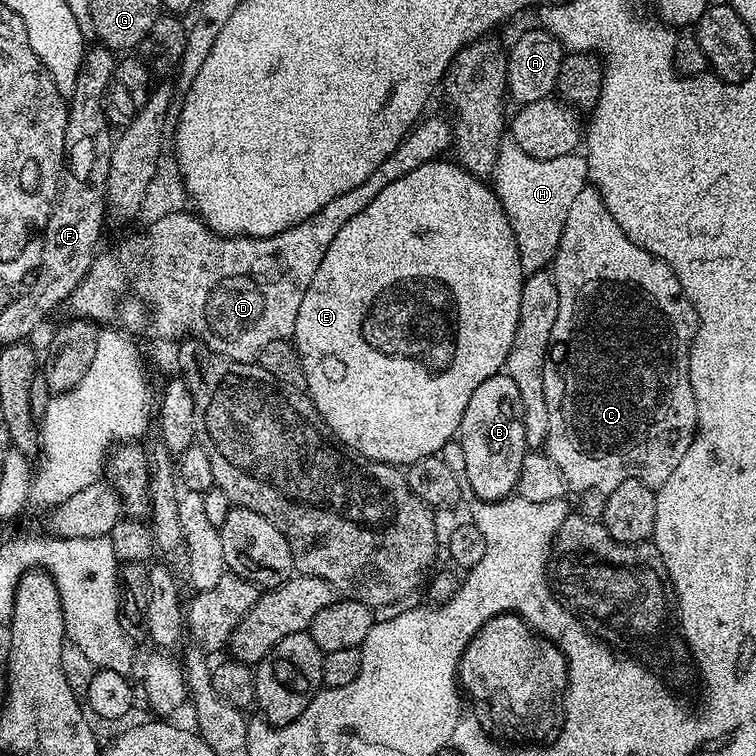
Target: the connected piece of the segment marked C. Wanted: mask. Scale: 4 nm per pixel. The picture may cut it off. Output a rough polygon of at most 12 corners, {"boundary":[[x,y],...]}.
{"boundary":[[570,205],[544,363],[576,492],[659,486],[696,439],[674,270]]}

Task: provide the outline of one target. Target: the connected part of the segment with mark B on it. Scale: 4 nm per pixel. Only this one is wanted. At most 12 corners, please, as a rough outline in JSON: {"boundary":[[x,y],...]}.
{"boundary":[[501,370],[462,414],[477,501],[516,491],[528,448],[518,386]]}

